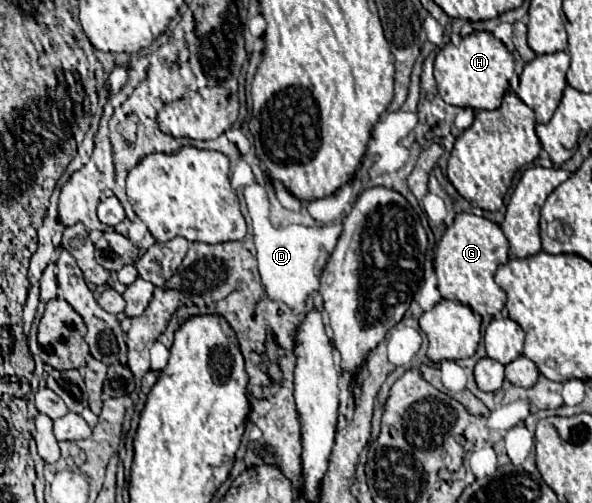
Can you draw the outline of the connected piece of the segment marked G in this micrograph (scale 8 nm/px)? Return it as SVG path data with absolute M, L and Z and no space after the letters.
M458 214L436 248L434 270L438 276L438 292L446 300L470 306L480 316L496 316L506 304L504 290L494 282L496 270L504 262L508 262L508 240L500 226L482 216Z

